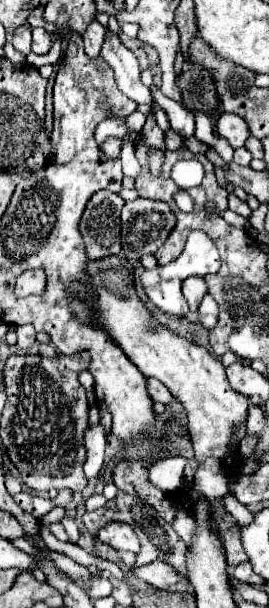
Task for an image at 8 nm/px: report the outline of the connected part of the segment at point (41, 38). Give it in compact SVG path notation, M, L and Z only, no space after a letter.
M34 28L32 38L32 52L46 54L50 50L50 34L44 28Z

